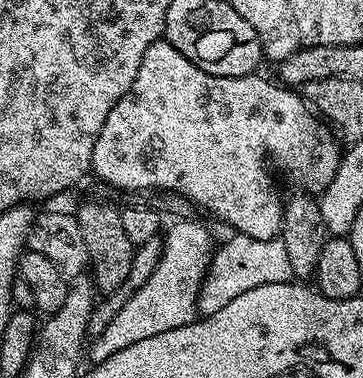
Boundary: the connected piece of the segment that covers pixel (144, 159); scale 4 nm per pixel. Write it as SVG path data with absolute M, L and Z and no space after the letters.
M163 39L155 41L146 51L146 55L142 55L142 67L138 67L138 75L134 79L130 91L126 91L126 95L122 95L122 99L118 99L118 103L114 103L110 115L106 115L106 123L102 123L98 143L94 143L91 172L97 173L106 184L113 185L116 189L173 189L174 192L189 197L194 204L201 205L206 212L213 213L218 220L225 221L232 228L232 231L241 237L249 237L250 239L279 238L280 224L284 218L284 207L282 197L276 194L275 187L268 185L268 173L264 170L264 153L296 184L296 187L316 195L328 186L330 179L334 179L334 171L338 171L338 163L342 156L342 145L337 134L321 120L316 110L304 100L295 88L285 87L280 83L271 85L266 78L260 76L219 77L218 75L210 75L206 71L202 71L190 59L183 57L168 41Z

